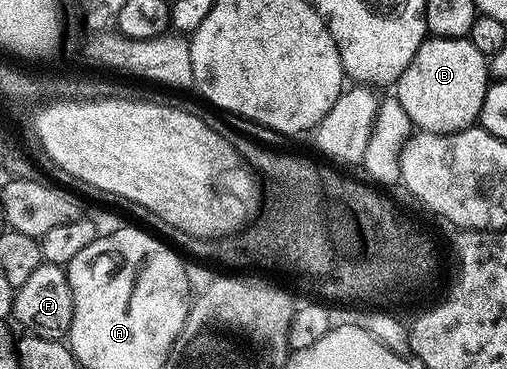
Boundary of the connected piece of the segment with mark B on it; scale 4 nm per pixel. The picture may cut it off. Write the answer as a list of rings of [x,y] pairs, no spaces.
[[[467,37],[426,38],[411,65],[397,78],[395,96],[417,131],[446,135],[474,126],[480,120],[483,97],[491,82],[487,57]]]

